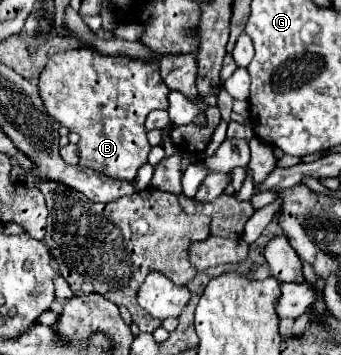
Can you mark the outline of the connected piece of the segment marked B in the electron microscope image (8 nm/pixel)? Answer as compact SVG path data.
M94 48L66 50L52 56L40 74L38 88L48 114L80 134L80 166L114 180L132 180L136 170L146 164L152 146L146 138L144 120L152 110L168 108L170 94L156 62L104 56Z

